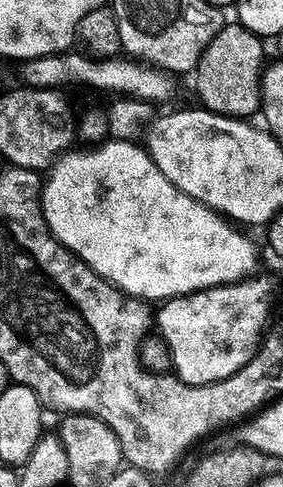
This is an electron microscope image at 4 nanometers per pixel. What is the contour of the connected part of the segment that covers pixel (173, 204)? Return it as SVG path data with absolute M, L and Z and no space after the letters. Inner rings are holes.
M109 139L86 148L87 151L71 149L59 155L54 164L50 166L49 172L46 174L48 177L45 177L41 185L41 204L45 223L50 227L51 233L56 239L69 252L79 256L94 273L106 279L110 285L115 285L123 293L128 293L130 297L138 297L148 303L162 303L170 301L172 297L185 297L188 293L200 293L203 289L212 289L218 285L232 285L234 281L250 278L254 274L251 272L259 265L259 257L255 254L254 243L243 234L246 232L232 224L222 213L215 212L197 199L185 195L185 191L181 191L173 183L169 183L169 179L165 179L165 175L161 175L161 167L157 167L157 163L153 163L146 148L135 144L136 142L132 140Z

